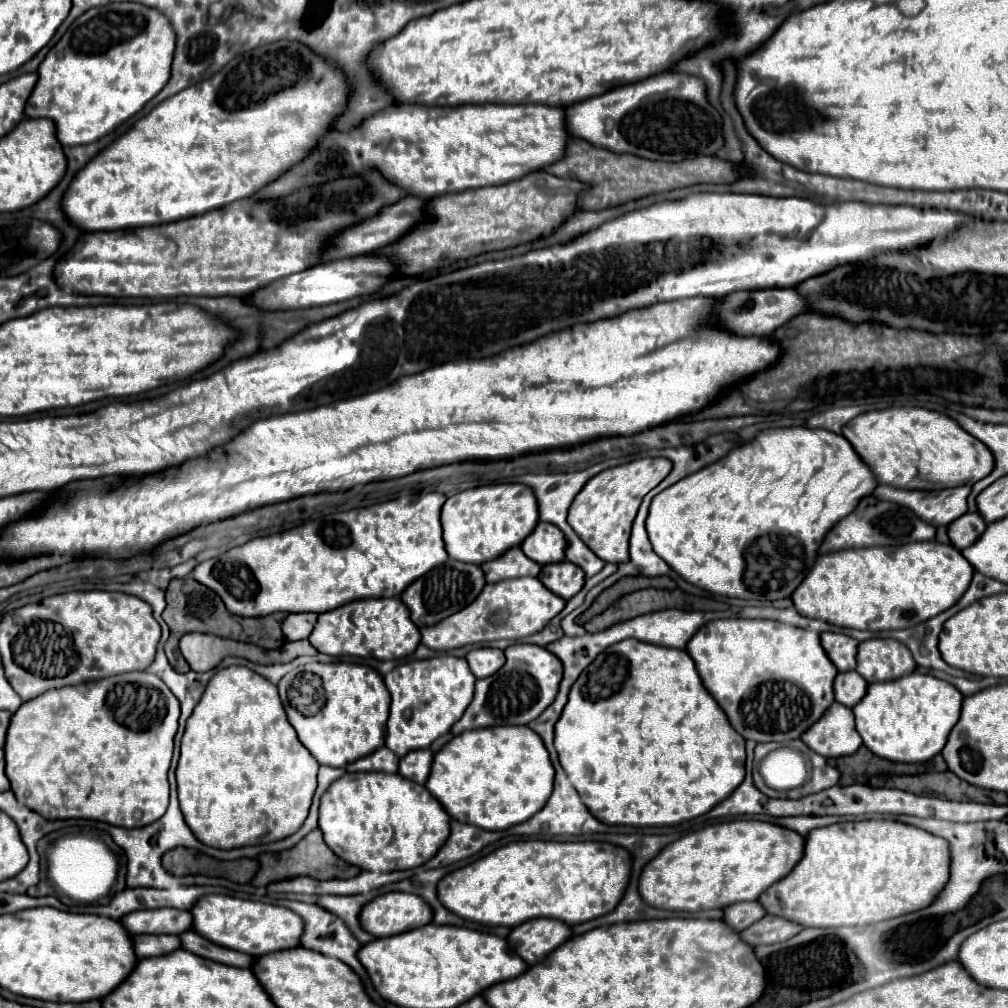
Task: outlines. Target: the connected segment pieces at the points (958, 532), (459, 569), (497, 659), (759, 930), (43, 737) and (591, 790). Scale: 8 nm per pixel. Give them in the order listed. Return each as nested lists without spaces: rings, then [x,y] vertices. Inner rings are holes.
[[[964,513],[962,517],[958,517],[958,521],[952,521],[948,525],[948,537],[950,543],[956,549],[966,549],[970,547],[986,529],[984,519],[978,513]]]
[[[448,559],[446,563],[430,569],[426,575],[418,577],[400,595],[400,599],[410,609],[410,619],[414,621],[414,625],[426,627],[426,625],[436,625],[438,621],[450,617],[452,613],[458,613],[460,609],[468,607],[480,595],[484,585],[486,585],[484,573],[482,573],[482,569],[478,565]]]
[[[478,647],[478,649],[472,649],[468,655],[466,655],[466,661],[470,665],[470,671],[482,679],[482,677],[490,677],[494,675],[504,663],[504,651],[500,649],[494,649],[494,647]]]
[[[766,915],[766,917],[762,917],[762,921],[756,921],[748,929],[744,929],[740,933],[740,937],[750,947],[756,947],[756,945],[786,941],[786,939],[794,937],[794,933],[800,933],[800,931],[802,931],[802,927],[796,925],[796,923],[790,923],[790,921],[782,919],[782,917]]]
[[[146,671],[122,673],[122,675],[106,677],[100,681],[90,681],[90,683],[82,683],[82,685],[74,685],[74,687],[46,691],[40,697],[22,703],[20,709],[12,715],[6,745],[4,745],[6,775],[10,779],[12,791],[18,797],[18,803],[26,805],[28,809],[34,809],[36,813],[42,813],[42,817],[46,817],[46,819],[94,819],[94,821],[104,821],[104,823],[120,825],[120,827],[146,827],[146,825],[158,821],[166,813],[166,807],[168,807],[166,773],[170,769],[174,735],[178,731],[178,717],[180,717],[178,699],[170,693],[170,689],[164,685],[164,681],[160,677],[150,675]]]
[[[624,639],[622,643],[608,647],[580,673],[580,677],[576,679],[576,683],[570,689],[568,703],[556,723],[554,747],[558,751],[560,765],[566,771],[574,789],[578,791],[582,803],[588,807],[588,811],[598,821],[602,821],[606,825],[648,827],[648,825],[676,825],[676,823],[690,821],[694,817],[708,813],[714,805],[724,801],[744,781],[744,775],[746,775],[744,737],[738,737],[738,733],[734,733],[734,729],[730,729],[730,723],[726,721],[726,715],[722,713],[720,705],[704,689],[692,657],[686,651],[670,649],[670,647],[656,647],[650,643],[642,643],[638,639]]]

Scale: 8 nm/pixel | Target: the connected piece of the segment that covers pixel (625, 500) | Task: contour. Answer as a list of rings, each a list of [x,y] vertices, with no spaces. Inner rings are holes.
[[[646,457],[598,473],[586,483],[586,487],[582,487],[582,491],[572,501],[568,511],[570,527],[602,561],[606,563],[628,561],[628,539],[638,507],[644,495],[652,491],[662,479],[666,479],[670,471],[672,463],[668,459]]]

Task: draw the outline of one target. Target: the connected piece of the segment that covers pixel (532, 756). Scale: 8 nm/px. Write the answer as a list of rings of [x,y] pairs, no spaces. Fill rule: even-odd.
[[[522,725],[472,729],[454,737],[434,755],[426,789],[452,819],[502,831],[538,813],[552,793],[552,783],[554,767],[542,739]]]

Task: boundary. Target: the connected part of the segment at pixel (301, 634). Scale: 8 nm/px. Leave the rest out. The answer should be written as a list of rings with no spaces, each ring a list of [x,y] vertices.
[[[290,613],[284,623],[282,623],[282,631],[286,635],[286,639],[290,641],[298,641],[298,639],[306,639],[316,623],[316,613]]]

